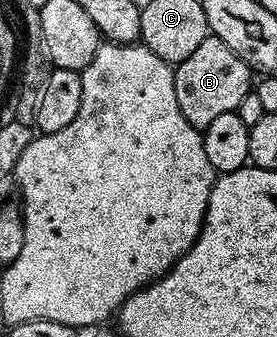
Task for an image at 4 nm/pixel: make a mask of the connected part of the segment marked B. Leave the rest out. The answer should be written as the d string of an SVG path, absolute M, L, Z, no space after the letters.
M211 34L195 48L190 58L175 65L172 77L178 110L182 110L190 126L201 130L210 126L210 122L214 122L214 118L219 118L221 114L234 112L242 98L246 98L246 94L254 88L253 69L249 68L245 60L238 58L238 54L234 54L226 42Z

